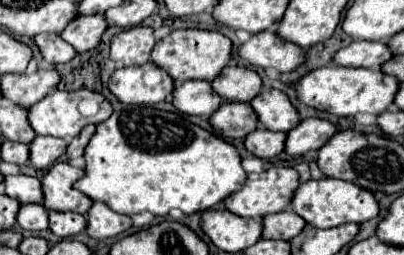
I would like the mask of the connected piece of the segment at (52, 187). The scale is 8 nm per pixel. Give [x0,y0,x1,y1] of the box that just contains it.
[43,162,93,214]

